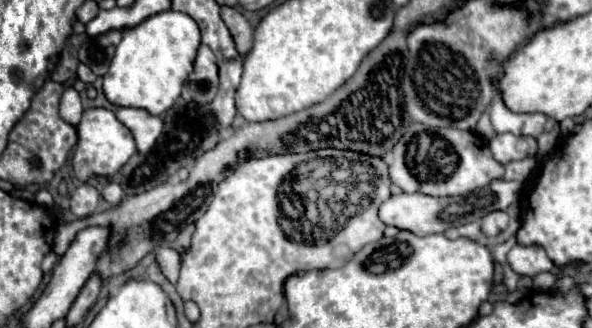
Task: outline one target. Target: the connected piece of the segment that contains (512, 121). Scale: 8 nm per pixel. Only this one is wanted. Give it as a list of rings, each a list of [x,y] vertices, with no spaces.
[[[496,91],[494,99],[490,103],[490,121],[492,121],[496,133],[538,137],[544,131],[546,115],[542,115],[542,113],[514,113],[504,105],[502,93]]]

